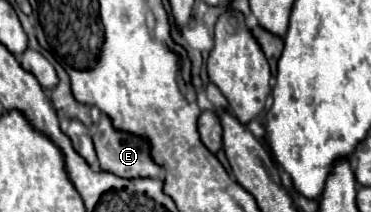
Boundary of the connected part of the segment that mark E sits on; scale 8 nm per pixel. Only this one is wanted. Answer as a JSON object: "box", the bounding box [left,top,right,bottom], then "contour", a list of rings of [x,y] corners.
{"box":[93,115,161,179],"contour":[[[101,115],[101,121],[95,125],[93,143],[95,143],[95,151],[97,151],[97,159],[99,159],[101,169],[115,173],[117,177],[125,177],[125,179],[159,177],[159,173],[161,173],[161,167],[151,157],[151,143],[145,137],[115,129],[107,115]]]}

